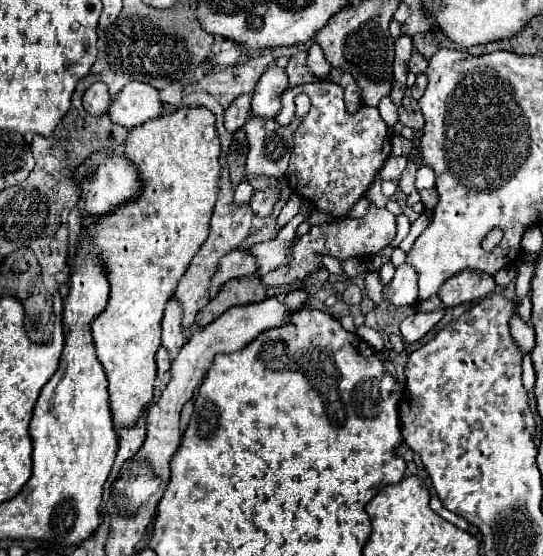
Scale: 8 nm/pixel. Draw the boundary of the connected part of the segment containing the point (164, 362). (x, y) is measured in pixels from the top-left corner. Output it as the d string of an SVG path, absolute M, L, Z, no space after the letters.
M160 347L156 353L156 367L158 367L158 383L166 385L170 381L170 359L164 347Z

